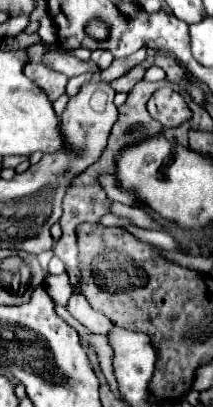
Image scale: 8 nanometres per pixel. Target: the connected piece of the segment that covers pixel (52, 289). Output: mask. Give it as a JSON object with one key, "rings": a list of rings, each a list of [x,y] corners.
{"rings":[[[62,273],[62,275],[48,275],[46,291],[58,305],[66,305],[70,295],[72,295],[72,289],[70,289],[70,283],[68,283],[68,275],[66,273]]]}

